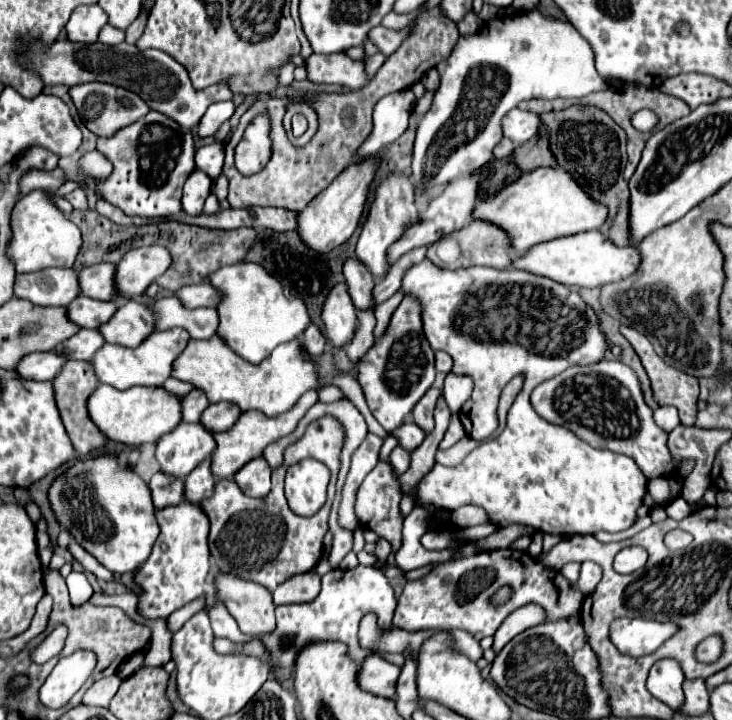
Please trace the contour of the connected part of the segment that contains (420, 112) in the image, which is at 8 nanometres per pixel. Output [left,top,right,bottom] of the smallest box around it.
[413,91,433,117]

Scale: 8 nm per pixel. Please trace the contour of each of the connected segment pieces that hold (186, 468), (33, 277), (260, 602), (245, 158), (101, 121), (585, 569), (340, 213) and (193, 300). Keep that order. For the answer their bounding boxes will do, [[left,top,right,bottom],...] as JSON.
[[155,423,215,479],[15,269,79,307],[213,571,275,635],[235,115,271,175],[69,83,149,137],[577,561,601,595],[297,159,377,255],[173,283,219,309]]

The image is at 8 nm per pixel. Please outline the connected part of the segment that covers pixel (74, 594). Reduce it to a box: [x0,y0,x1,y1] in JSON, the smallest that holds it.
[65,571,93,607]

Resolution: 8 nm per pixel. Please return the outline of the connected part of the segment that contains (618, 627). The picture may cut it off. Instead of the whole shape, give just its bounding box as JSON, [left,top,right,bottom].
[611,617,679,657]

